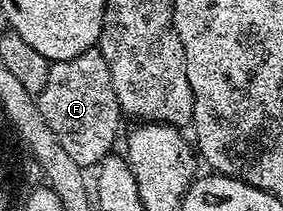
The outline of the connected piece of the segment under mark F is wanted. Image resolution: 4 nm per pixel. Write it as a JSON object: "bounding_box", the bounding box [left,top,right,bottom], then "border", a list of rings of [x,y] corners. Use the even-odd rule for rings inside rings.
{"bounding_box":[37,47,124,169],"border":[[[97,47],[72,60],[51,63],[48,84],[37,100],[48,128],[55,133],[64,152],[82,169],[95,167],[113,151],[124,115],[116,100],[108,62]]]}

